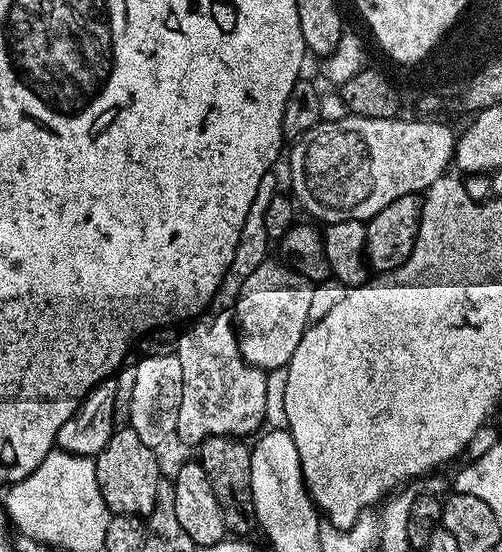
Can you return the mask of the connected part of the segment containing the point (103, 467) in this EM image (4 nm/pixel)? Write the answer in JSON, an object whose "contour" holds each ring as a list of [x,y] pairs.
{"contour":[[[128,425],[116,429],[113,437],[109,437],[109,445],[105,445],[105,449],[101,449],[101,453],[94,456],[97,485],[101,489],[101,497],[112,515],[146,517],[153,513],[153,505],[157,501],[157,485],[161,478],[159,459],[155,455],[158,455],[156,448],[145,445],[145,441],[141,441],[141,437],[137,437],[135,430]]]}

